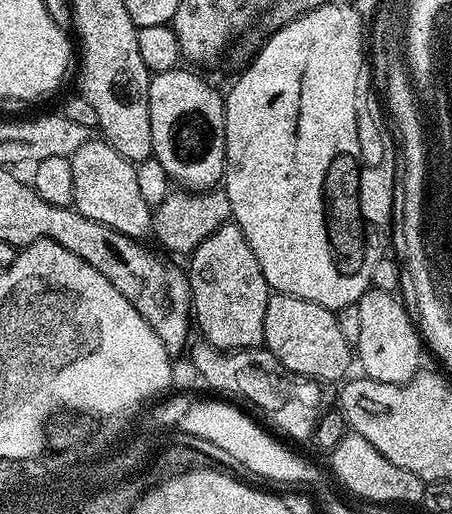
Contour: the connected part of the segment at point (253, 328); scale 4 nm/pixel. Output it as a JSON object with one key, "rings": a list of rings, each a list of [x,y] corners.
{"rings":[[[235,222],[218,226],[210,238],[201,242],[187,257],[186,275],[192,291],[192,315],[195,327],[200,328],[203,343],[213,344],[222,352],[237,352],[239,348],[260,348],[264,342],[264,319],[270,289],[262,274],[262,266],[258,266],[258,258],[254,258],[254,250],[250,250],[250,242],[246,242],[246,234]]]}

